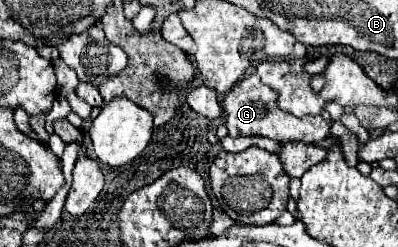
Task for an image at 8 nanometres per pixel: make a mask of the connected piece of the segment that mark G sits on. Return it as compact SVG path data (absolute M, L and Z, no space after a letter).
M248 76L240 80L222 100L222 108L226 112L226 128L230 136L266 136L276 142L304 142L304 144L314 144L320 142L328 136L332 120L324 120L322 116L304 116L296 118L294 114L282 112L274 108L274 92L258 80L258 76Z

